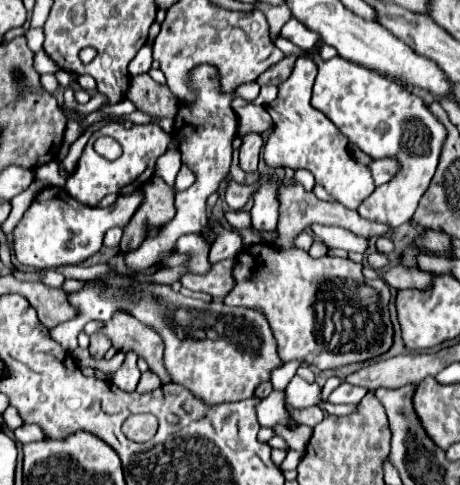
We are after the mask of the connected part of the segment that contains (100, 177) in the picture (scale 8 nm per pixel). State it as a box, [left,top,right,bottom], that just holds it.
[66,124,170,206]

